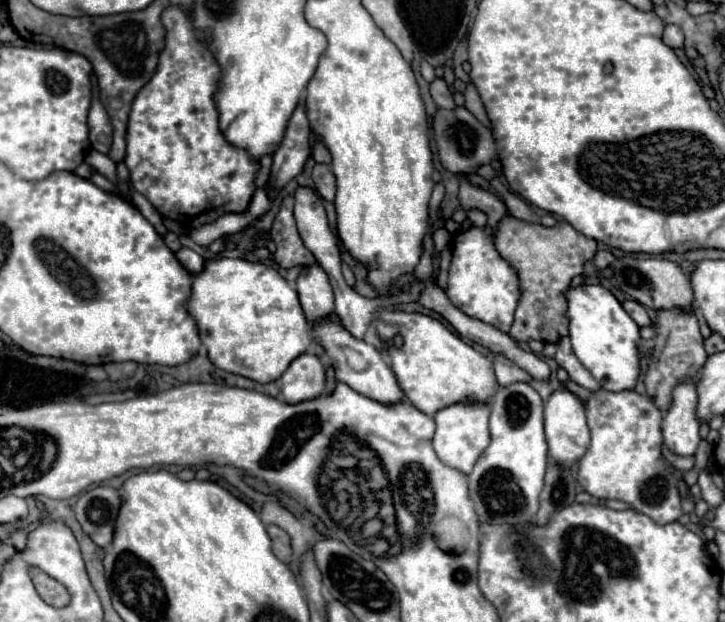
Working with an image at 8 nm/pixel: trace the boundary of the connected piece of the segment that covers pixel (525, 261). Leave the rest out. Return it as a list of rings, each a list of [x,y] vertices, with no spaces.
[[[505,215],[499,223],[495,237],[495,247],[499,255],[517,271],[519,275],[519,305],[515,311],[515,323],[511,327],[511,337],[517,341],[543,341],[557,343],[567,335],[565,313],[565,289],[569,283],[583,273],[583,267],[597,253],[597,241],[577,233],[569,223],[557,223],[555,227],[543,227],[535,223],[519,221]]]

